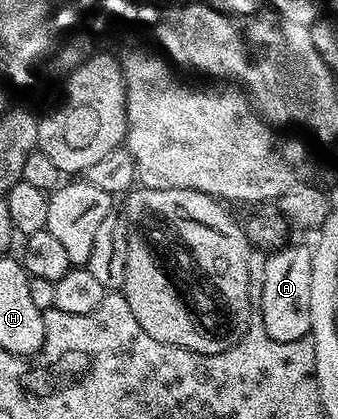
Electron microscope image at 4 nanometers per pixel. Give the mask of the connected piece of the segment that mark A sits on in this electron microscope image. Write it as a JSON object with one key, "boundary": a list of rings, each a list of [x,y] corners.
{"boundary":[[[290,243],[281,246],[277,252],[266,255],[263,266],[263,298],[261,313],[263,326],[275,342],[295,342],[304,340],[313,331],[311,326],[311,270],[313,269],[313,254],[301,244]]]}

